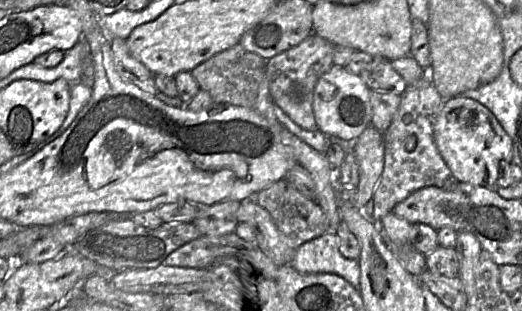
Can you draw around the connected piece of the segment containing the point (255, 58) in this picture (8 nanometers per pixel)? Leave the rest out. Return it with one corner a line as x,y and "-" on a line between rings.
236,44
215,54
190,72
199,88
207,91
214,103
253,107
259,86
266,76
266,64
266,59
258,54
248,52
240,44

